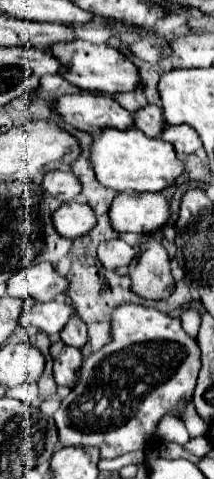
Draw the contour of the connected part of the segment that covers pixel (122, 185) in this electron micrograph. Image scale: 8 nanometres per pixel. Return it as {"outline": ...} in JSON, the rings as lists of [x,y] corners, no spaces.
{"outline":[[[106,129],[92,141],[92,167],[98,181],[114,191],[136,191],[136,193],[158,193],[172,185],[184,173],[184,161],[174,153],[174,147],[162,139],[150,139],[138,129],[118,131]]]}

